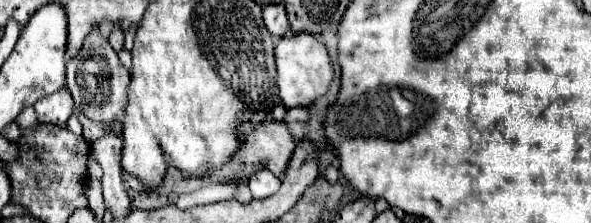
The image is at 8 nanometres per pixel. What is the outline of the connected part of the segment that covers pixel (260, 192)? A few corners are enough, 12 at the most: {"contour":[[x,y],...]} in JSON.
{"contour":[[262,169],[250,177],[254,199],[266,199],[280,189],[280,179]]}

